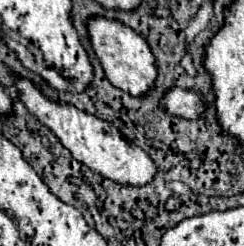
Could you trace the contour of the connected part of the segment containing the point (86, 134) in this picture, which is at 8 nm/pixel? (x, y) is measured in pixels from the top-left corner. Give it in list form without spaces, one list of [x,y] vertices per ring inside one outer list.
[[[18,78],[16,88],[18,88],[20,98],[26,104],[26,108],[58,136],[62,146],[68,148],[78,162],[88,166],[92,172],[96,172],[112,182],[118,182],[122,186],[146,186],[154,180],[156,164],[152,162],[152,158],[142,148],[138,148],[136,144],[126,140],[112,124],[108,124],[92,114],[86,114],[74,106],[58,104],[58,102],[44,98],[30,80]]]

